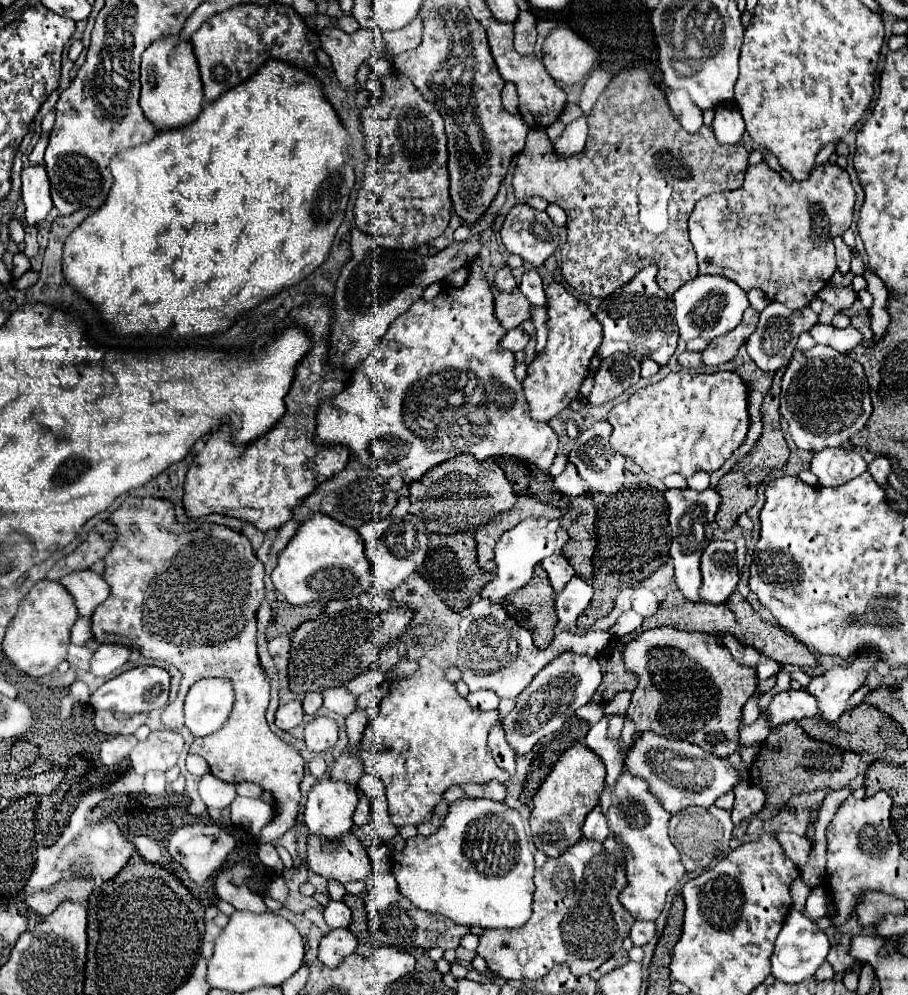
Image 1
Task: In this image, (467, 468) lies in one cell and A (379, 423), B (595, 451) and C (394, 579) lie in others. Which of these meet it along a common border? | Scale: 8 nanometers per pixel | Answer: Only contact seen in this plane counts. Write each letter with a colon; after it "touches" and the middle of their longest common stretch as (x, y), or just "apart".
A: touches (451, 458)
B: apart
C: touches (426, 534)

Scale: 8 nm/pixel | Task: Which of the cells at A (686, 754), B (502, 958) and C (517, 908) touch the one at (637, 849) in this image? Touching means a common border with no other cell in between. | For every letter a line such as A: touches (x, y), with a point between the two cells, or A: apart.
A: touches (649, 790)
B: touches (624, 888)
C: apart

